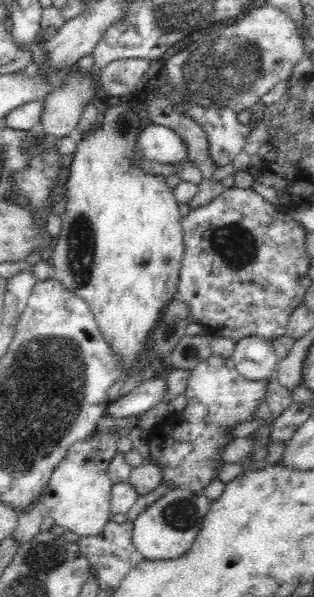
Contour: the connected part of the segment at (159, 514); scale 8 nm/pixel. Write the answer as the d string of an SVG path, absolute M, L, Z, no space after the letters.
M174 487L168 490L164 496L148 504L132 520L133 546L147 560L180 558L196 540L196 534L200 532L210 502L203 494L198 495L188 489Z

